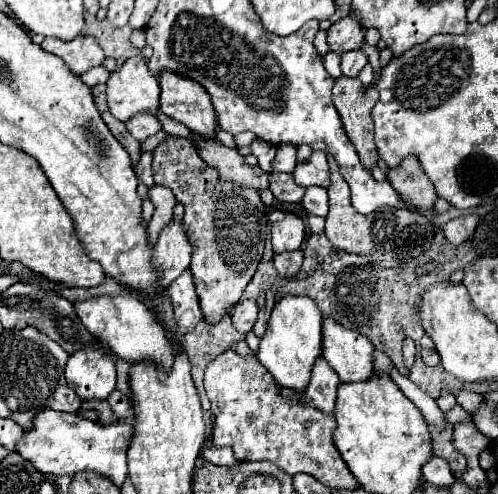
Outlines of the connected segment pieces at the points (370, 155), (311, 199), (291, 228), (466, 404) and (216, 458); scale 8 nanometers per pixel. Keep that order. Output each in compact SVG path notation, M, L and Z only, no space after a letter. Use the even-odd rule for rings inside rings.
M340 76L332 88L332 102L342 118L344 130L348 134L348 140L354 144L356 154L360 156L360 162L366 170L372 172L374 164L378 162L378 154L376 154L376 144L374 144L374 134L372 134L372 108L378 100L378 90L374 86L364 86L358 78L348 78L348 76Z
M320 186L306 188L306 194L302 198L302 204L314 216L322 216L324 218L328 214L328 194Z
M272 210L270 218L272 218L270 234L272 234L274 254L298 250L306 236L302 218L292 212L282 212L282 210Z
M461 390L456 395L457 404L462 406L468 413L474 412L481 403L482 397L470 390Z
M204 446L200 456L212 464L218 464L218 466L238 466L238 458L234 458L234 450L230 450L230 448Z

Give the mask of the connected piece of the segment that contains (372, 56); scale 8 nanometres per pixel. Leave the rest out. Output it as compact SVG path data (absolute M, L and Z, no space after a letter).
M364 42L364 46L362 46L362 52L368 56L368 62L370 62L370 66L372 66L372 68L374 68L374 72L376 72L376 78L374 78L374 82L372 82L372 84L376 84L376 80L378 80L378 74L380 74L380 64L378 64L380 50L378 50L376 46L370 46L370 44L366 44L366 42Z

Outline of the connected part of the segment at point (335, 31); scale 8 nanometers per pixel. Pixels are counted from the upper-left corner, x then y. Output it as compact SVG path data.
M348 14L346 18L334 22L328 30L328 46L336 54L358 50L362 46L362 40L364 40L364 30L354 20L352 14Z

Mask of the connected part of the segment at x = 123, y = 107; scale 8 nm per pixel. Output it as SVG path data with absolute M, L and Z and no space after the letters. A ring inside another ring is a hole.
M134 56L120 70L114 70L106 86L108 108L122 122L140 112L156 114L160 110L158 78L148 72L146 58L142 56Z

